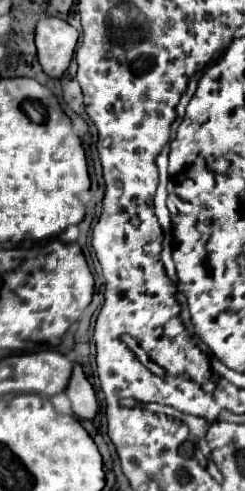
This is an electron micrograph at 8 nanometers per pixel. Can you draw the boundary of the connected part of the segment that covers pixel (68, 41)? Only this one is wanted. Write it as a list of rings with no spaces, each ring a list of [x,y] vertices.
[[[43,17],[35,29],[37,57],[49,77],[61,77],[73,57],[77,45],[77,29],[59,17]]]

